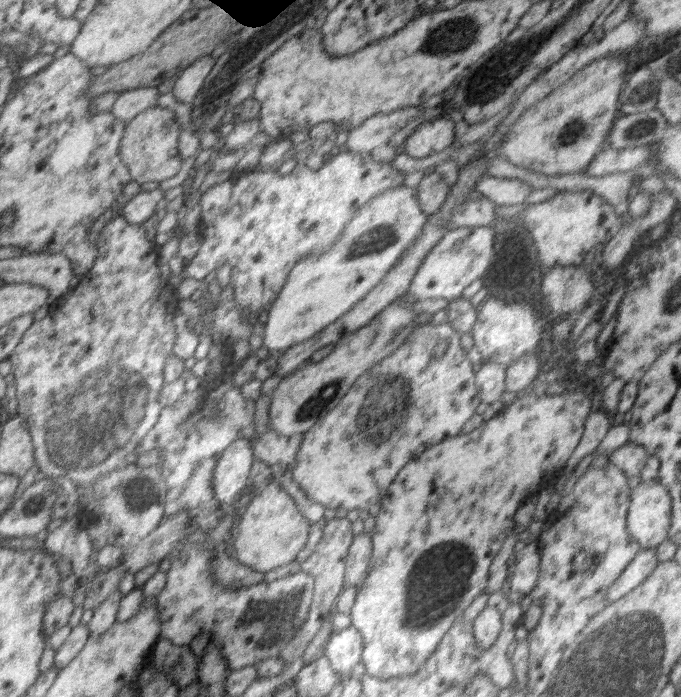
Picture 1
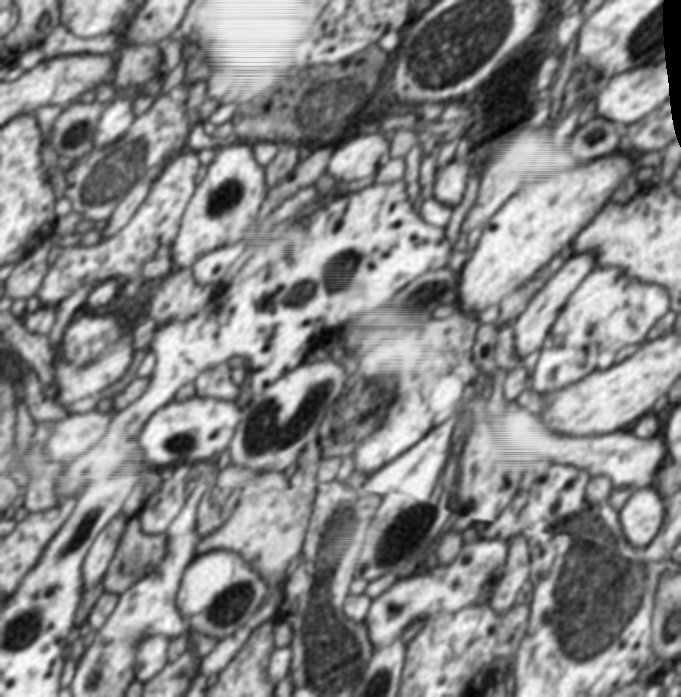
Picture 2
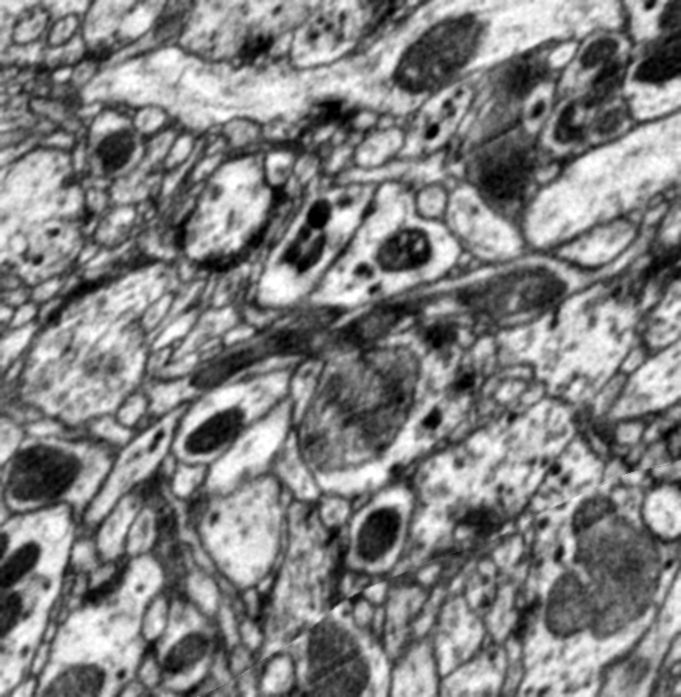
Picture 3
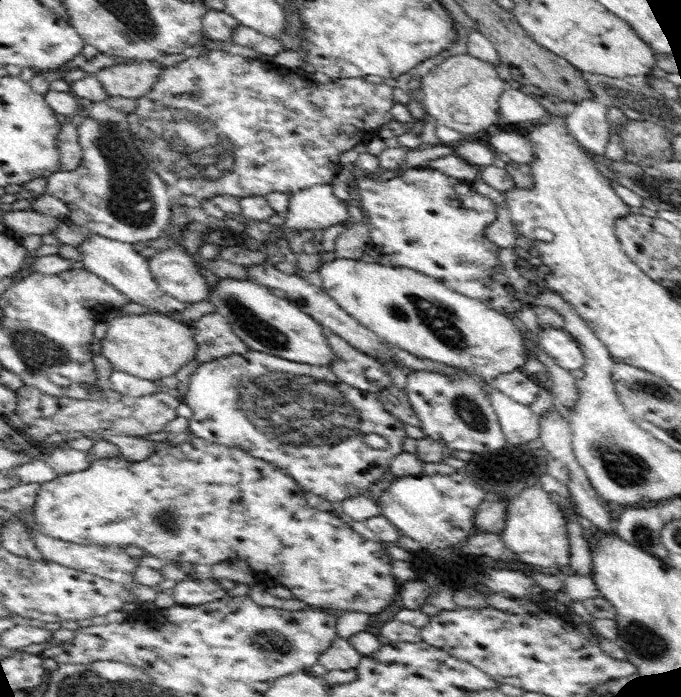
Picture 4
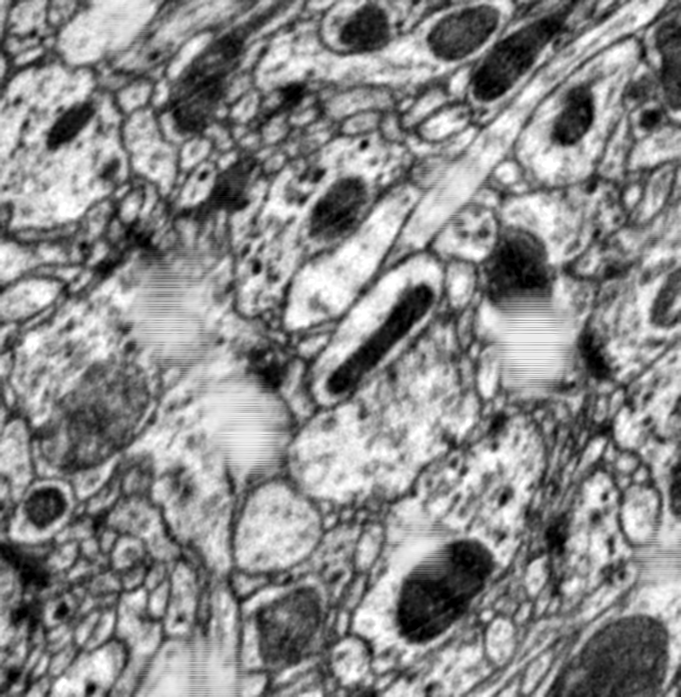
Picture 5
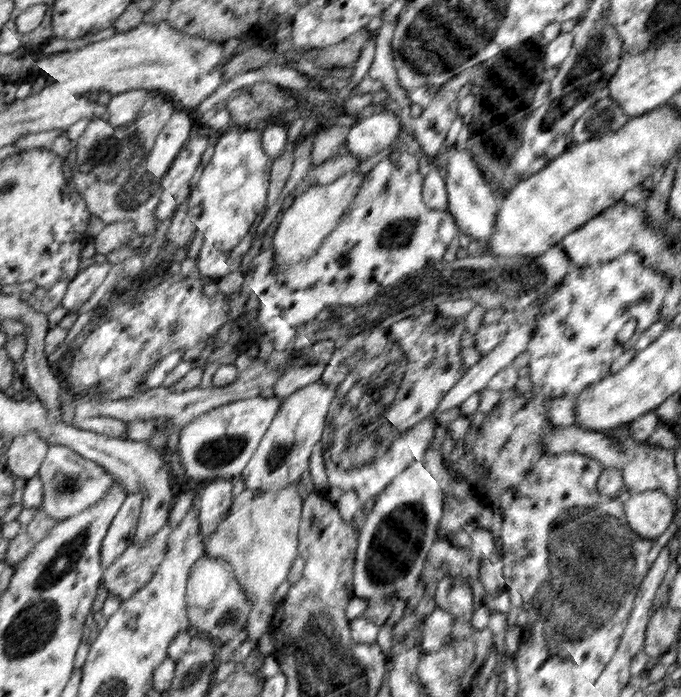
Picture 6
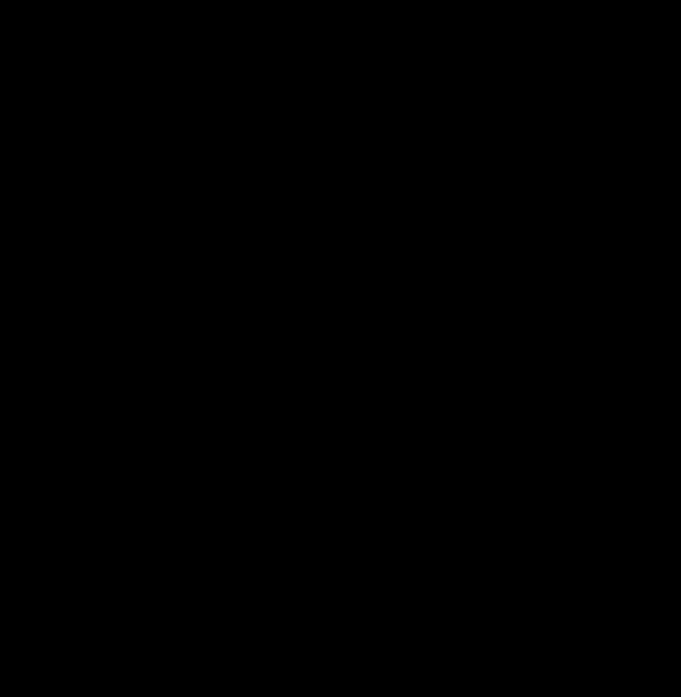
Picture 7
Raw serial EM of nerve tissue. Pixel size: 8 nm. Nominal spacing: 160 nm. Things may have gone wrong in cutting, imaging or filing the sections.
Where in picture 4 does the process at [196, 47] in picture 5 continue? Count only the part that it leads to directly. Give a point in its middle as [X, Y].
[519, 110]

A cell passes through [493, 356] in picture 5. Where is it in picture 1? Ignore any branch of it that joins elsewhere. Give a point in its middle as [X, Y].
[491, 381]

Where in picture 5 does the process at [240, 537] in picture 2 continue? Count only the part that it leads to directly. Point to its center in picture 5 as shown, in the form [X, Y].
[277, 528]

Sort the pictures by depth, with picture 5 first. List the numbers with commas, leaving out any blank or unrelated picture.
5, 1, 4, 3, 6, 2

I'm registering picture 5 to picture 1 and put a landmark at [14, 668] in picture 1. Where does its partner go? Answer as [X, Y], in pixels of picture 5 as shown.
[19, 663]

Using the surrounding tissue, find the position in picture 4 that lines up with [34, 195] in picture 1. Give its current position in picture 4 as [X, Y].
[374, 7]

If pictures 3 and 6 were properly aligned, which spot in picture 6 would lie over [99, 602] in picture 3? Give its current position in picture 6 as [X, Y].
[131, 615]

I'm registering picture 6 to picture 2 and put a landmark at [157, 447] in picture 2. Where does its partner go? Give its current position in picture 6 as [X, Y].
[182, 454]

